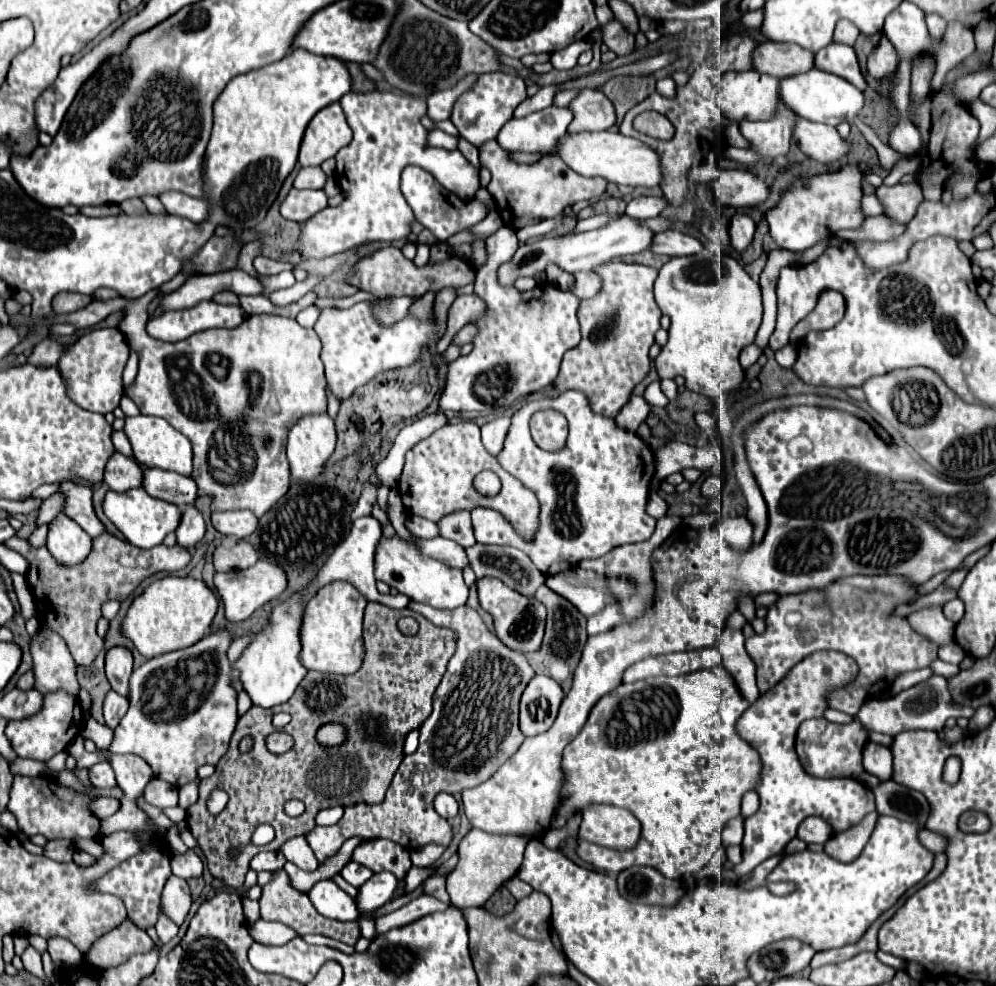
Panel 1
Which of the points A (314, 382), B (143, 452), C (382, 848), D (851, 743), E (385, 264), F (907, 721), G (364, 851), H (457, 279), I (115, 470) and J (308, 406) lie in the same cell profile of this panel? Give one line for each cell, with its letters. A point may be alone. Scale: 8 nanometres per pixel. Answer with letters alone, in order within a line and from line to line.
A J
B
C G
D
E H
F
I

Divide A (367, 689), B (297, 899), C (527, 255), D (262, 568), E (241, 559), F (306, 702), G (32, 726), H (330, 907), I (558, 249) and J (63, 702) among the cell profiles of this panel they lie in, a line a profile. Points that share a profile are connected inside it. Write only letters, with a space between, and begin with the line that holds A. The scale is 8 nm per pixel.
A F
B
C I
D
E
G J
H

